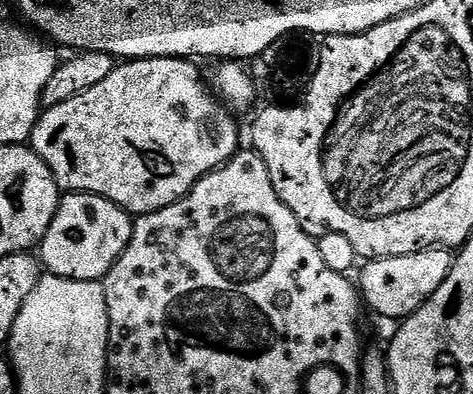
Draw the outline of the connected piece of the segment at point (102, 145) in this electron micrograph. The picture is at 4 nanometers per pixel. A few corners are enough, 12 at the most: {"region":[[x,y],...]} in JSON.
{"region":[[187,58],[120,63],[46,109],[64,193],[135,218],[241,148]]}

